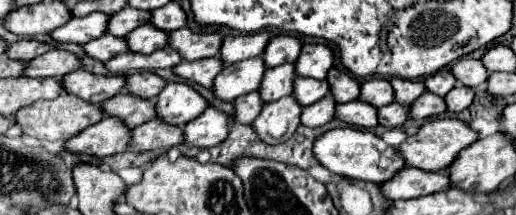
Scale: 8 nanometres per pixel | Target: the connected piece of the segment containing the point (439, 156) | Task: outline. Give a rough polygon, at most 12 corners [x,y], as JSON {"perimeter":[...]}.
{"perimeter":[[460,119],[424,123],[398,149],[424,171],[446,169],[478,139]]}

